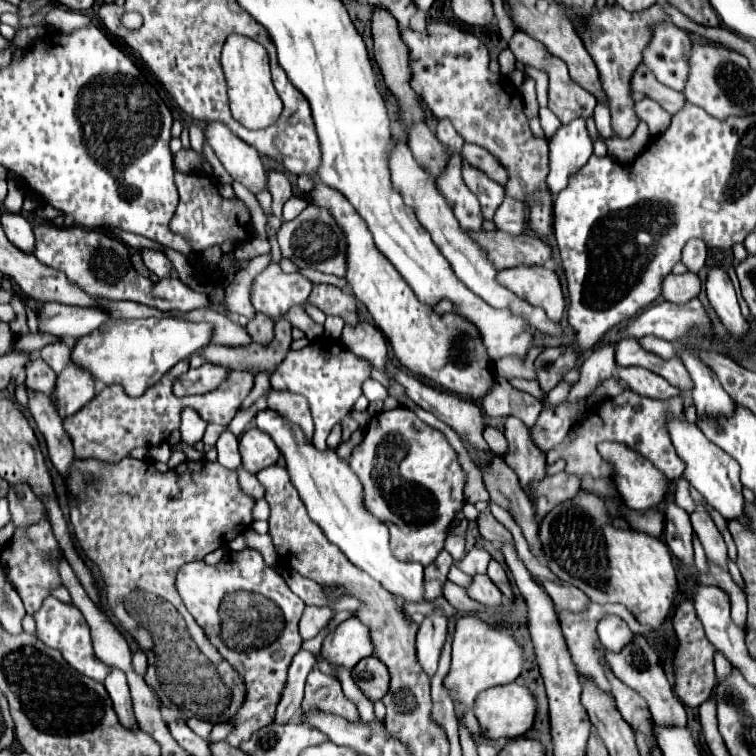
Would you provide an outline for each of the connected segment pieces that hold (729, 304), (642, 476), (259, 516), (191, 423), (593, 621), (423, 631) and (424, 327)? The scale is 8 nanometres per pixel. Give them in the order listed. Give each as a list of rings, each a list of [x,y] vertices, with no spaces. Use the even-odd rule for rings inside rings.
[[[721,264],[711,266],[705,288],[707,288],[707,298],[709,298],[711,306],[715,308],[717,316],[721,318],[721,322],[725,324],[729,334],[741,342],[747,334],[747,322],[741,316],[737,294],[735,294],[735,288],[729,280],[725,266],[721,266]]]
[[[601,442],[597,446],[599,454],[615,468],[615,480],[619,486],[619,494],[623,496],[623,502],[631,508],[631,510],[649,510],[659,506],[659,500],[663,500],[663,472],[659,472],[649,460],[645,460],[641,454],[629,450],[623,444],[617,442]]]
[[[264,498],[256,500],[252,513],[254,520],[267,520],[270,514],[270,508],[267,501]]]
[[[185,408],[183,416],[181,416],[181,440],[187,442],[189,446],[193,446],[195,442],[199,442],[205,434],[205,420],[193,410],[193,408]]]
[[[593,602],[593,604],[589,604],[589,608],[587,608],[583,614],[573,614],[573,612],[569,612],[569,610],[561,610],[563,636],[565,636],[565,640],[567,640],[567,646],[569,646],[571,658],[573,658],[573,662],[575,662],[575,666],[577,666],[577,672],[579,672],[581,676],[593,678],[603,690],[611,690],[611,686],[609,686],[609,682],[607,682],[607,678],[605,678],[605,672],[603,672],[603,668],[601,668],[599,656],[597,656],[593,644],[595,644],[595,640],[597,640],[595,626],[597,626],[597,622],[599,622],[603,616],[607,616],[607,614],[621,614],[621,618],[627,622],[627,626],[629,626],[635,634],[643,634],[643,636],[649,636],[651,640],[655,640],[655,634],[651,632],[651,628],[641,626],[641,624],[635,620],[635,616],[633,616],[625,606],[621,606],[621,604],[595,604],[595,602]]]
[[[433,610],[419,626],[417,632],[417,658],[428,676],[434,676],[441,648],[447,634],[447,616],[441,610]]]
[[[317,182],[311,192],[311,202],[315,206],[329,208],[339,228],[345,232],[349,244],[345,278],[351,284],[355,298],[365,304],[377,328],[389,340],[401,366],[417,376],[423,376],[423,380],[431,380],[443,390],[455,392],[467,400],[477,402],[487,396],[495,384],[495,374],[493,362],[481,344],[477,328],[453,312],[439,316],[429,306],[421,304],[403,276],[399,276],[399,272],[391,268],[385,256],[375,248],[371,232],[367,232],[367,224],[363,224],[363,218],[357,216],[355,208],[345,196],[341,196],[341,192]]]

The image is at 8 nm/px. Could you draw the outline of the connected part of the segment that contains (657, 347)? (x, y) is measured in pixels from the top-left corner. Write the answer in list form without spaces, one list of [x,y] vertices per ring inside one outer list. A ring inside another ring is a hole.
[[[645,336],[645,338],[639,340],[639,344],[641,344],[645,350],[649,350],[649,352],[661,356],[661,358],[667,358],[667,360],[669,360],[669,358],[675,356],[675,346],[673,346],[673,342],[667,342],[667,340],[661,340],[661,338],[655,338],[655,336]]]

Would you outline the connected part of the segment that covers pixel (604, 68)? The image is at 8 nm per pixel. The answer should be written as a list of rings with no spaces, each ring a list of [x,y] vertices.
[[[659,4],[643,10],[643,12],[625,12],[621,6],[605,6],[603,12],[593,10],[593,14],[587,18],[587,28],[579,32],[585,48],[589,50],[591,58],[595,60],[599,68],[599,76],[603,76],[603,92],[609,100],[611,110],[611,126],[615,136],[629,138],[635,132],[640,120],[637,117],[631,98],[631,76],[635,72],[635,66],[641,64],[641,52],[647,46],[651,38],[651,26],[653,22],[667,20],[663,8]]]

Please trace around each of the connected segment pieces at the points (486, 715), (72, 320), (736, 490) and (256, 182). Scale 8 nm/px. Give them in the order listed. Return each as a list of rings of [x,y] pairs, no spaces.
[[[511,682],[511,684],[495,686],[495,688],[489,688],[487,692],[481,692],[475,698],[473,712],[475,712],[477,720],[479,720],[483,736],[487,740],[499,740],[499,738],[513,740],[517,736],[523,736],[533,726],[537,704],[535,704],[535,698],[531,696],[531,692],[523,684]]]
[[[47,302],[37,312],[39,332],[53,334],[57,338],[81,338],[99,328],[109,316],[99,308],[79,308],[65,306],[57,302]]]
[[[671,418],[669,420],[669,434],[673,440],[673,446],[679,454],[679,458],[685,462],[685,478],[703,494],[703,498],[727,520],[735,520],[735,516],[743,516],[745,508],[745,498],[743,498],[743,484],[739,480],[739,464],[727,456],[719,446],[709,442],[703,432],[695,426],[689,424],[685,418]]]
[[[217,122],[207,124],[205,136],[211,148],[215,150],[217,158],[221,160],[221,164],[233,176],[235,182],[241,182],[253,194],[267,190],[267,172],[255,148],[239,140],[225,124]]]

